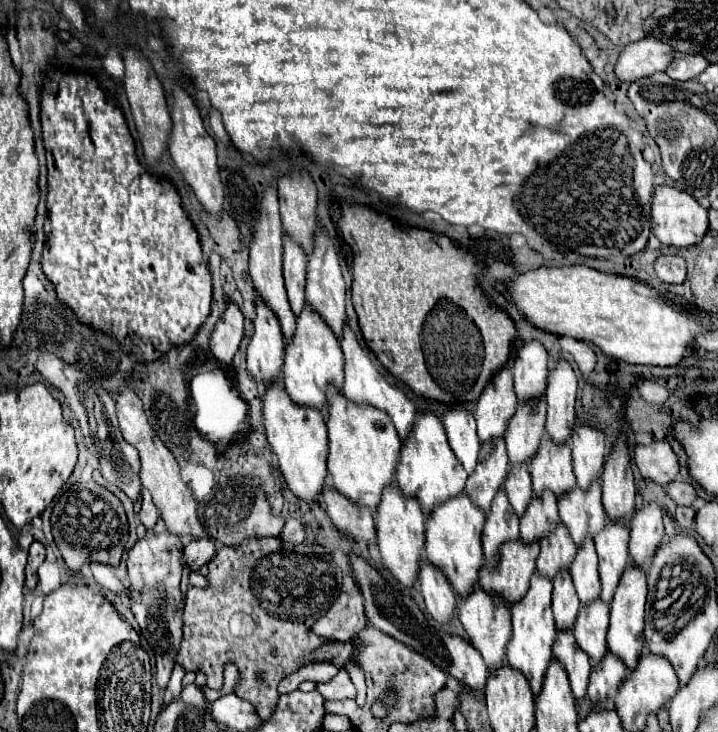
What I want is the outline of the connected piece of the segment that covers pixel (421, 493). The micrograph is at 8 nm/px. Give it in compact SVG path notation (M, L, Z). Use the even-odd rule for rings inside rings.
M420 414L414 422L410 438L404 442L400 452L400 466L396 470L396 482L406 496L414 496L422 510L430 514L436 506L444 504L450 498L464 494L468 474L462 470L460 462L454 458L442 422L432 414Z

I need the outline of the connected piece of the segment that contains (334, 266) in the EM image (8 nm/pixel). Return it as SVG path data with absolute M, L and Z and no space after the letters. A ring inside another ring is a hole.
M318 228L316 234L316 242L314 242L314 252L308 258L308 276L306 276L306 300L312 306L312 310L316 314L322 314L324 322L330 326L330 330L336 334L336 338L340 338L342 328L346 324L346 310L344 310L344 278L342 278L342 270L338 264L338 256L336 256L336 248L334 244L328 240L328 236L322 232L322 228Z

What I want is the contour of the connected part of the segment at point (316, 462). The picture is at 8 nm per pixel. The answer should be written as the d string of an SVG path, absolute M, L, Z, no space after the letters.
M272 384L266 388L264 402L262 402L262 414L264 414L264 426L268 442L278 456L280 472L292 490L292 494L304 502L304 504L318 504L320 494L326 488L328 478L328 432L326 422L318 410L300 408L296 406L288 394L282 390L282 386Z

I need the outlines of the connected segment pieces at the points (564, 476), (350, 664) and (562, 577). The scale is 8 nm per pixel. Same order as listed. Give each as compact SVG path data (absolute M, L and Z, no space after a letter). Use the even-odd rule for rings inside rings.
M544 436L540 452L532 460L530 476L534 484L534 494L538 498L544 494L544 490L550 490L556 498L568 494L576 486L570 448L556 446L548 436Z
M350 657L347 662L344 664L343 668L348 672L348 675L350 676L353 684L356 687L357 690L357 696L356 696L356 703L362 704L365 703L366 699L366 683L365 683L365 677L362 669L354 662L354 659Z
M568 572L558 574L554 582L554 592L552 592L552 612L554 612L556 628L572 630L578 618L578 608L580 608L580 602L576 598L570 574Z

